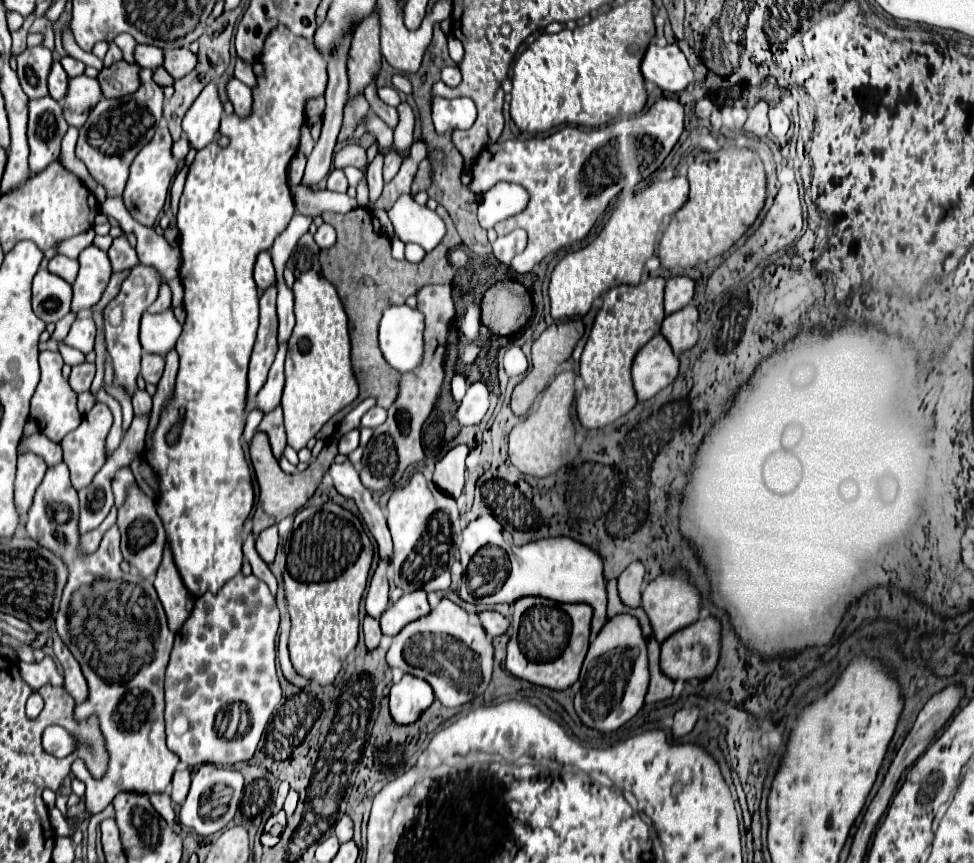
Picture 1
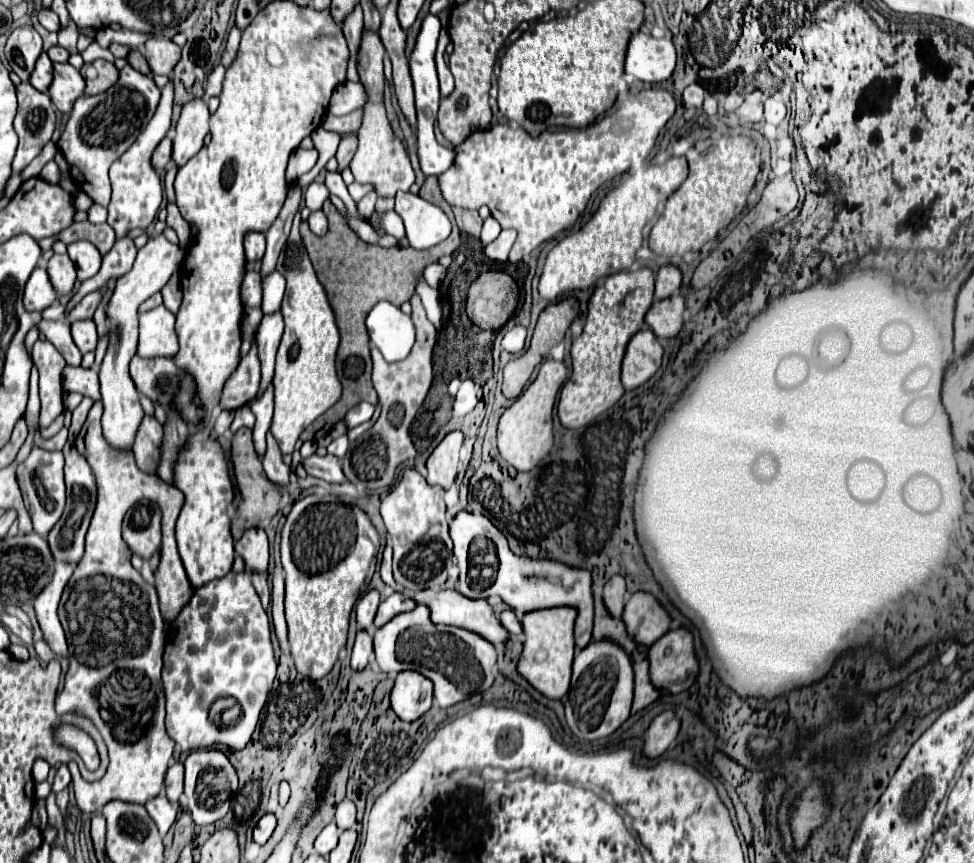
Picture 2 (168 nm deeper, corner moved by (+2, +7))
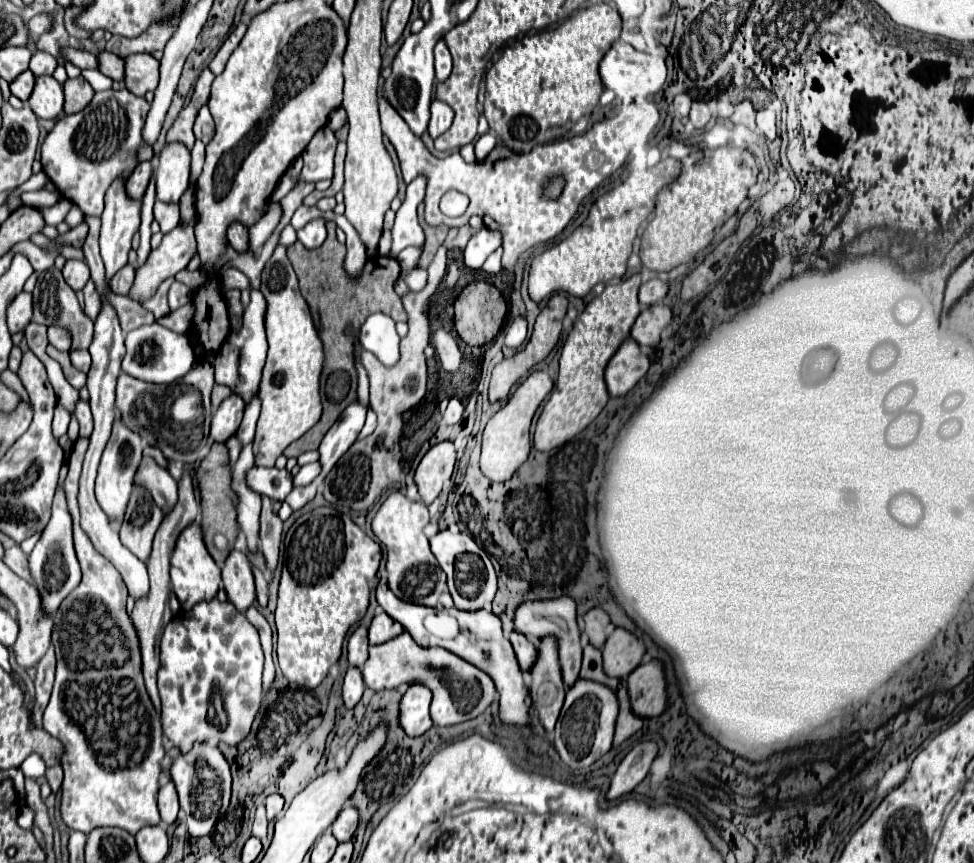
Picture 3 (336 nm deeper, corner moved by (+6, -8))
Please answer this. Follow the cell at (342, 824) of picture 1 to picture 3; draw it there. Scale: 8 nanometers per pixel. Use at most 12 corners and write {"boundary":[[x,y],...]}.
{"boundary":[[346,804],[332,824],[334,838],[348,842],[352,838],[358,812]]}

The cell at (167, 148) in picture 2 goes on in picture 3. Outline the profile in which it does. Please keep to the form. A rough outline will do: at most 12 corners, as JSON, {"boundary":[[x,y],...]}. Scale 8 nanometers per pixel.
{"boundary":[[140,162],[126,182],[132,198],[142,198],[152,178],[152,162]]}

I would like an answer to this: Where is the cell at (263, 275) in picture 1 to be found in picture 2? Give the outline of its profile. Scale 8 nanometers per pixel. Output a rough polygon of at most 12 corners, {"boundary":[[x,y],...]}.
{"boundary":[[246,233],[244,251],[250,263],[262,259],[264,233]]}

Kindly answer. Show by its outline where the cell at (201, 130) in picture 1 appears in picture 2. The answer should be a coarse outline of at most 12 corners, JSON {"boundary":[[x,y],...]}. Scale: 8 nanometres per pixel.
{"boundary":[[194,99],[182,107],[172,139],[178,169],[202,149],[208,105]]}

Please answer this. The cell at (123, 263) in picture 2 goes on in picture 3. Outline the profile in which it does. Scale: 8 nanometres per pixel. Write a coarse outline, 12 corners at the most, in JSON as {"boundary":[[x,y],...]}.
{"boundary":[[126,264],[110,278],[112,292],[126,294],[134,282],[134,266]]}

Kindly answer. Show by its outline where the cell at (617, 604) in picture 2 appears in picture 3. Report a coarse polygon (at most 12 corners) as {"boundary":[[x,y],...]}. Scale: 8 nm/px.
{"boundary":[[606,610],[586,612],[586,634],[596,648],[606,642],[610,616]]}

